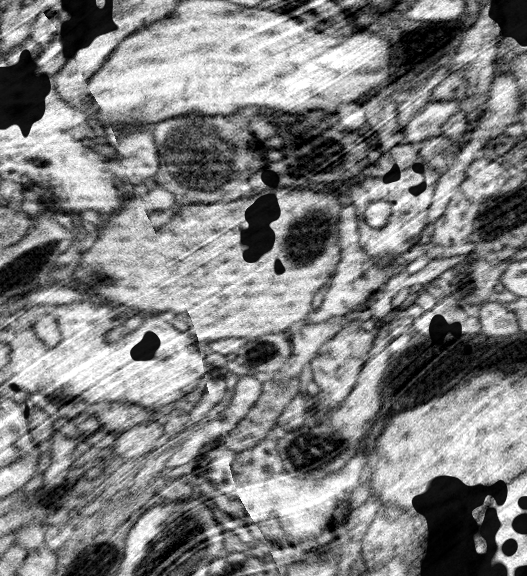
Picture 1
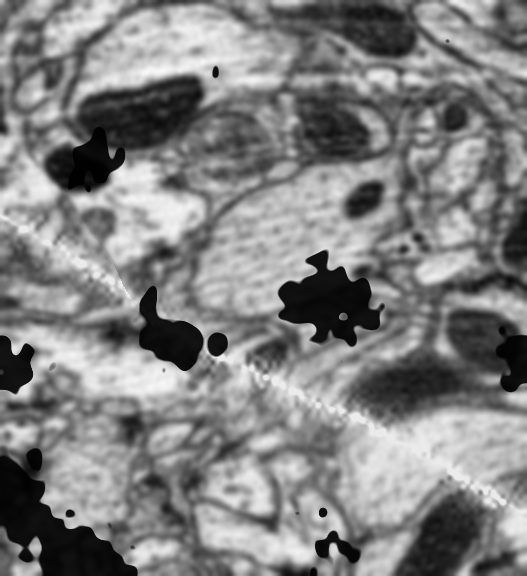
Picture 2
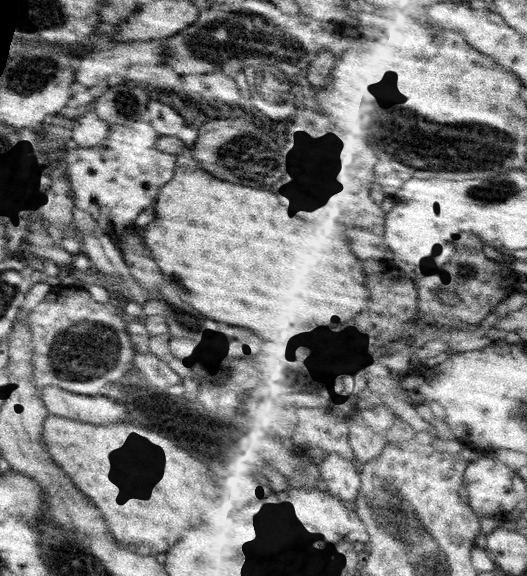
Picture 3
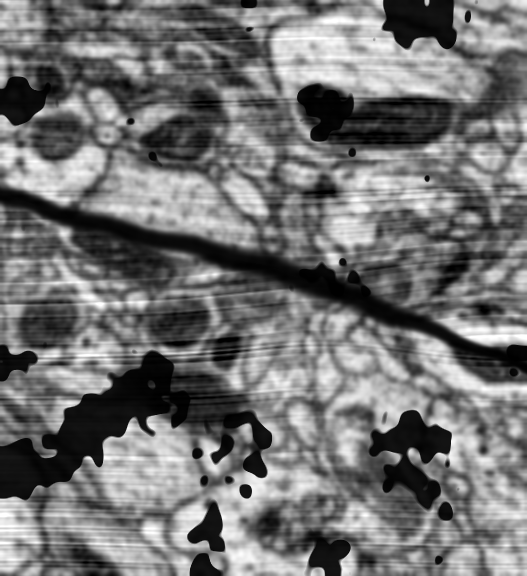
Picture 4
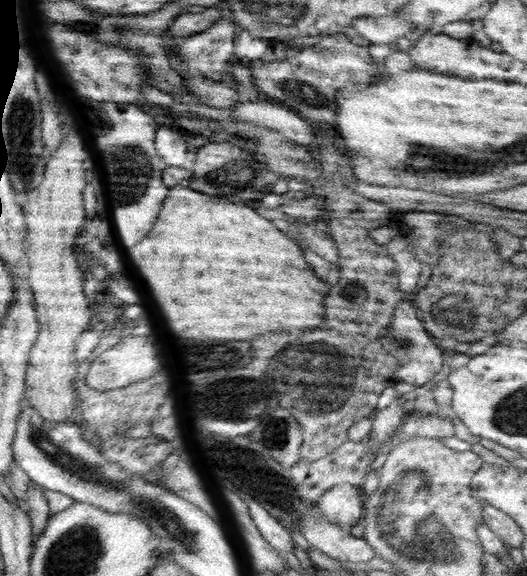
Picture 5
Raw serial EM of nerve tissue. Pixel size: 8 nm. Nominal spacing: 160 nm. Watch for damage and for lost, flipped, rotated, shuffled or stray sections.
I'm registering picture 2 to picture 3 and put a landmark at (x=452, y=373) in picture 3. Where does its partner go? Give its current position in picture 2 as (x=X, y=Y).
(x=59, y=339)

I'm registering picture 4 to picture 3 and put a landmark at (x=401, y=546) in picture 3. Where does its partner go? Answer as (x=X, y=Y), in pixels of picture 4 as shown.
(x=375, y=500)

